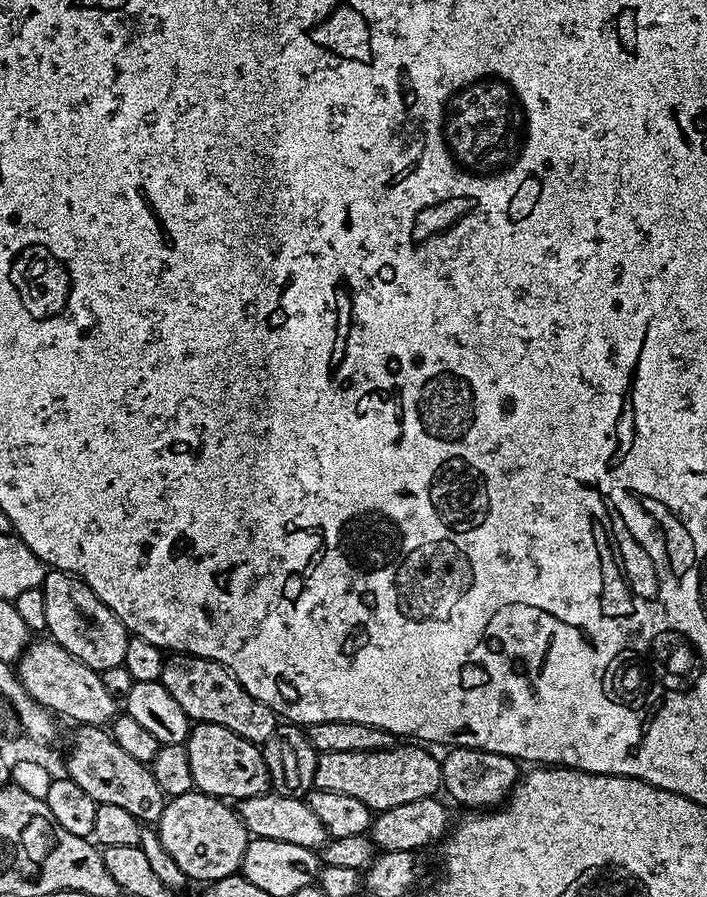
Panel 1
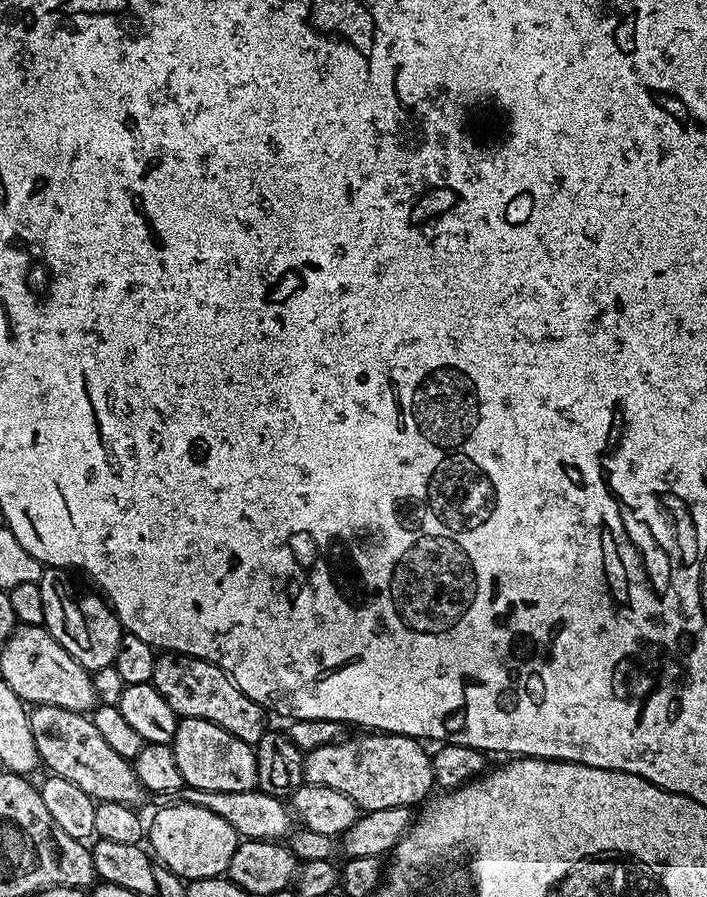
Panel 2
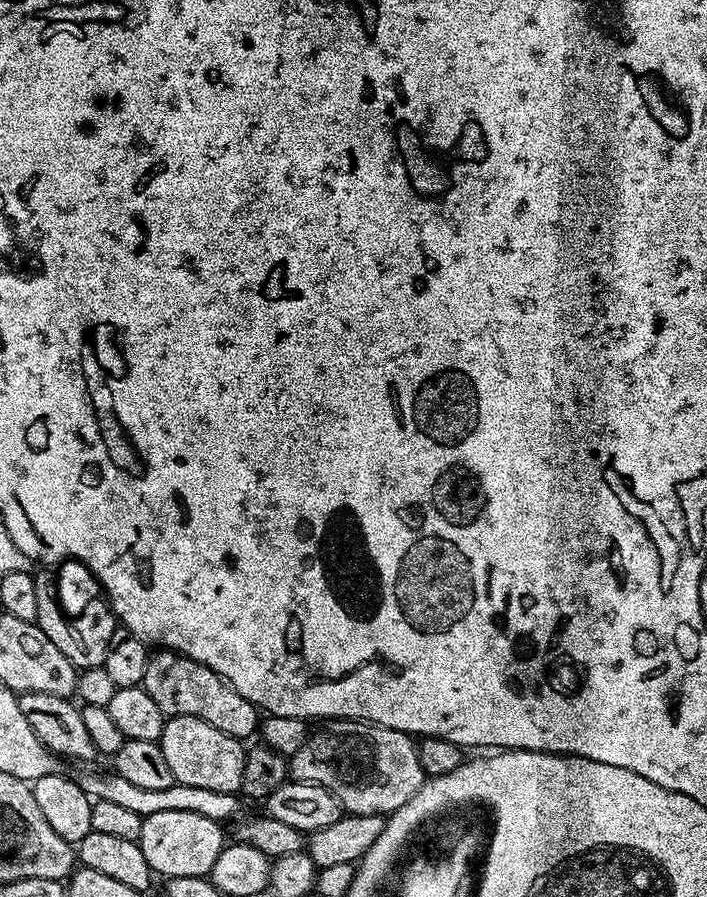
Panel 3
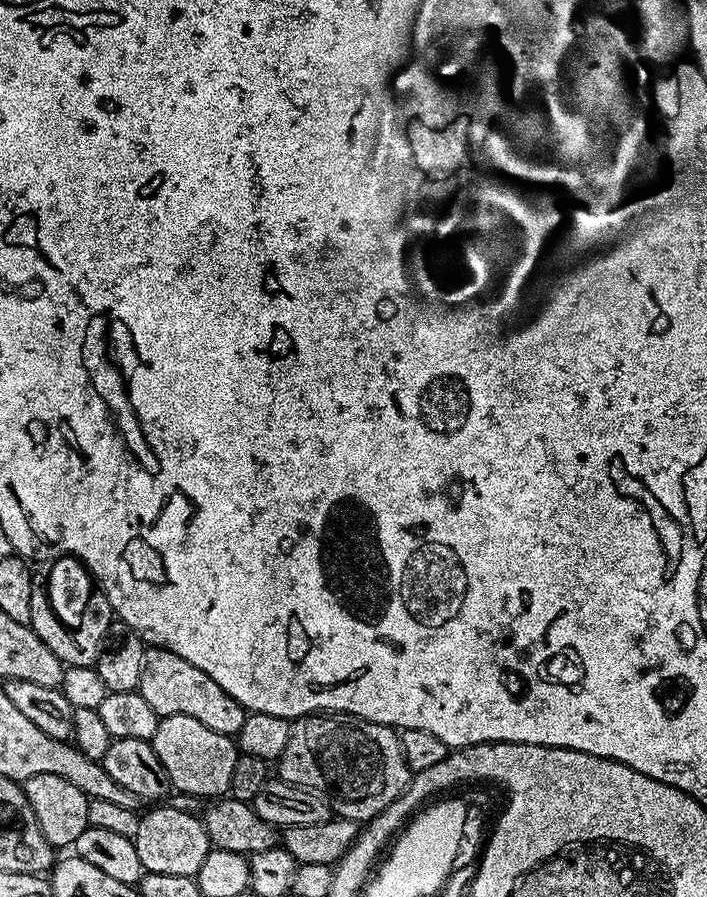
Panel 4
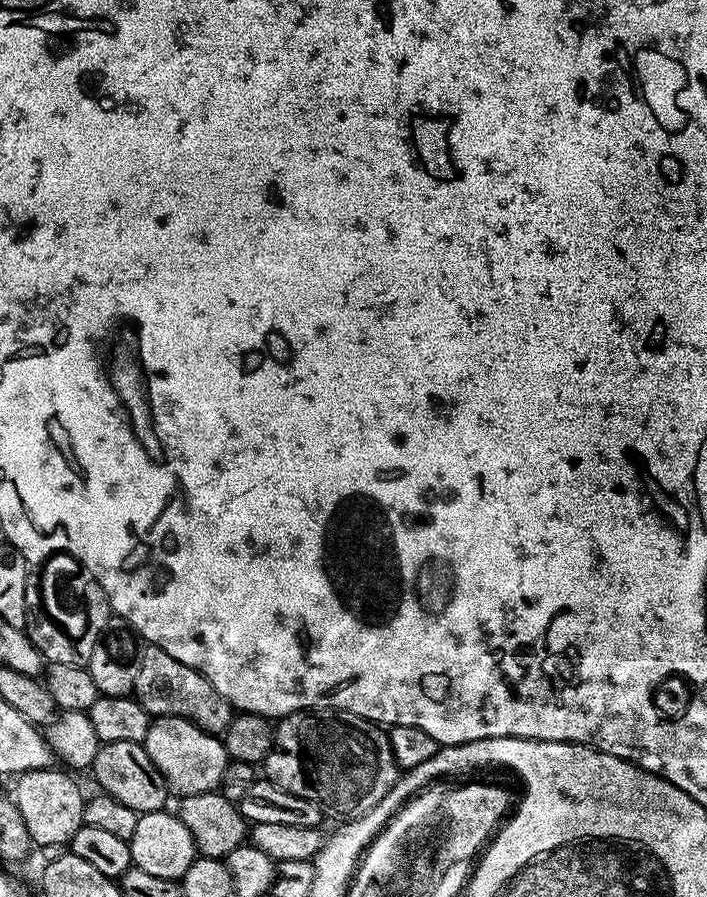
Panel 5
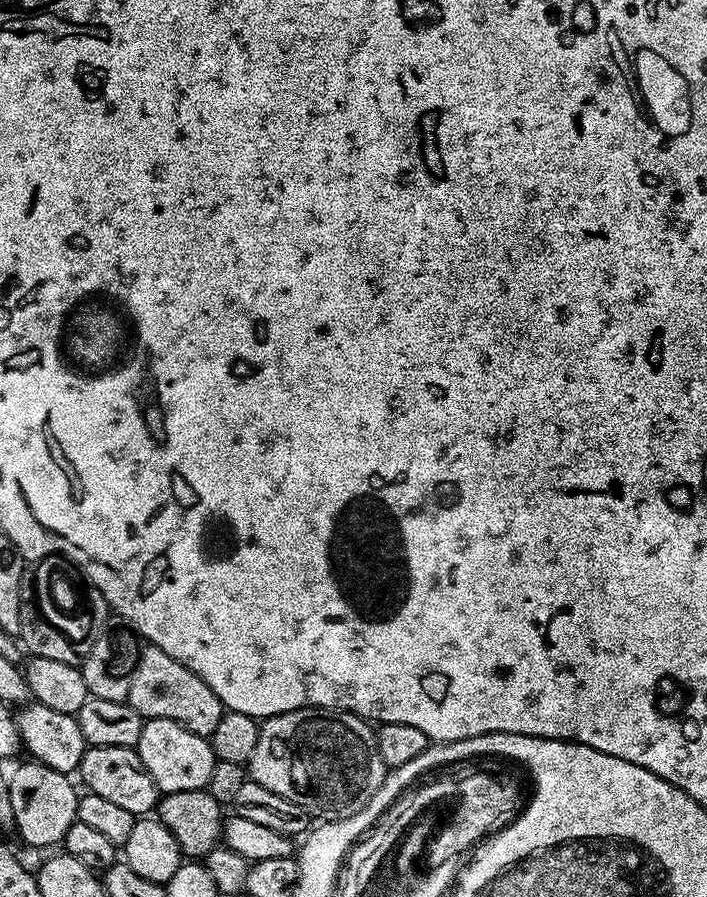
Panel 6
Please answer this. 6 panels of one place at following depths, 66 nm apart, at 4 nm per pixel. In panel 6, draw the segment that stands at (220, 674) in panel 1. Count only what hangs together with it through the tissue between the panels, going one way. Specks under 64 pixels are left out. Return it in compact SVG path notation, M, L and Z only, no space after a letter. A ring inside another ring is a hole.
M145 645L140 651L138 666L131 678L130 694L127 703L134 710L138 710L144 719L162 717L184 724L194 734L210 738L214 734L215 727L224 717L224 703L198 678L198 674L191 672L182 662L171 658L160 647Z

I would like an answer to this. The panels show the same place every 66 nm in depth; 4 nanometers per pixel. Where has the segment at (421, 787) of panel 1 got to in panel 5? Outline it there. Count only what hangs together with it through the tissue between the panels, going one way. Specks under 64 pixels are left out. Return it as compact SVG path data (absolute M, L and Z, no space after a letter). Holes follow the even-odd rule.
M305 710L279 717L262 772L274 786L312 800L327 815L344 816L340 818L362 816L378 806L398 779L387 731L361 716L335 710Z

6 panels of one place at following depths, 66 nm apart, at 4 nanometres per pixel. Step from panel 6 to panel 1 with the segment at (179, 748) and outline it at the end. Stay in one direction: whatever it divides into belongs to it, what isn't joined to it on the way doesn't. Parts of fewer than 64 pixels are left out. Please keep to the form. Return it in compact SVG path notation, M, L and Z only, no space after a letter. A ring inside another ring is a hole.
M193 723L186 741L186 749L192 783L206 795L219 796L228 802L239 802L251 796L261 796L262 793L269 791L268 771L261 745L251 744L246 738L234 734L234 730L226 730L226 726L217 724Z

